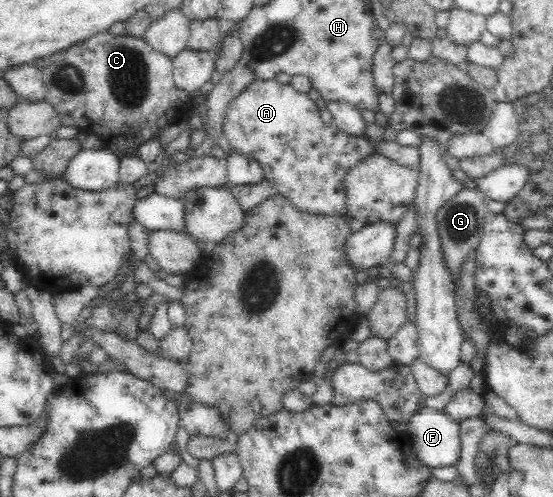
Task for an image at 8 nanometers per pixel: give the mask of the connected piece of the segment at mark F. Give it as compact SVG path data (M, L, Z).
M428 407L416 411L408 420L408 428L405 431L412 444L415 459L420 460L433 470L439 467L457 466L461 455L460 424L451 420L445 412Z

